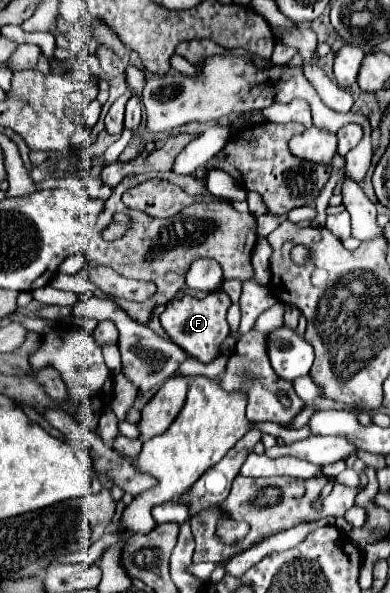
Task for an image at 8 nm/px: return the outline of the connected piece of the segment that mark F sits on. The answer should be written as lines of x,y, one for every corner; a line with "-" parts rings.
215,290
207,294
205,298
193,298
193,296
183,296
181,300
169,302
165,312
159,316
163,330
169,334
169,338
183,346
185,352
195,356
201,362
211,362
217,356
219,344
229,336
229,324
225,320
229,308
229,296
223,290

